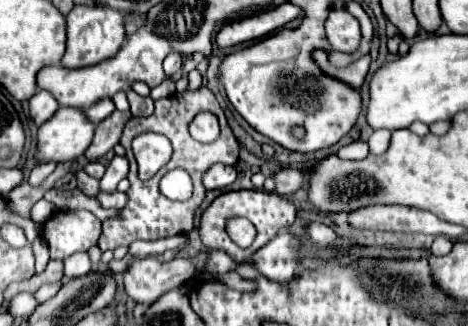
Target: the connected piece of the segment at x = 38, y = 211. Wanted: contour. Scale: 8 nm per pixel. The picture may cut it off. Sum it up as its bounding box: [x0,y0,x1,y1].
[31,200,57,224]

